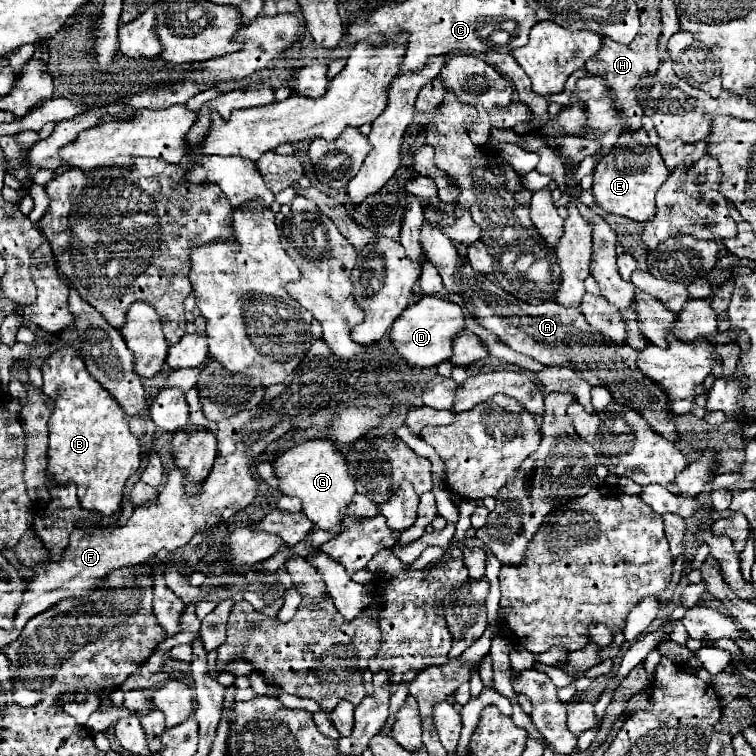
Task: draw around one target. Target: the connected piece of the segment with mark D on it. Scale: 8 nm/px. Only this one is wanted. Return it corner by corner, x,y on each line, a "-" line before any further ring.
424,295
418,303
412,303
404,313
394,321
390,329
390,341
396,347
396,353
402,357
406,367
436,367
452,355
452,339
458,331
464,329
462,307
442,299

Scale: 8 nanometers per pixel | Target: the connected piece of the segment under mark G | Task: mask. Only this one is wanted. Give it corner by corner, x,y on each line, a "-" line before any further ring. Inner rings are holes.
326,439
304,441
288,449
280,457
276,457
272,465
280,481
278,489
284,495
298,497
302,501
302,511
308,515
308,519
314,521
316,527
338,535
342,523
342,511
350,505
356,487
354,487
354,477
348,473
348,463
344,455
336,451
334,443

